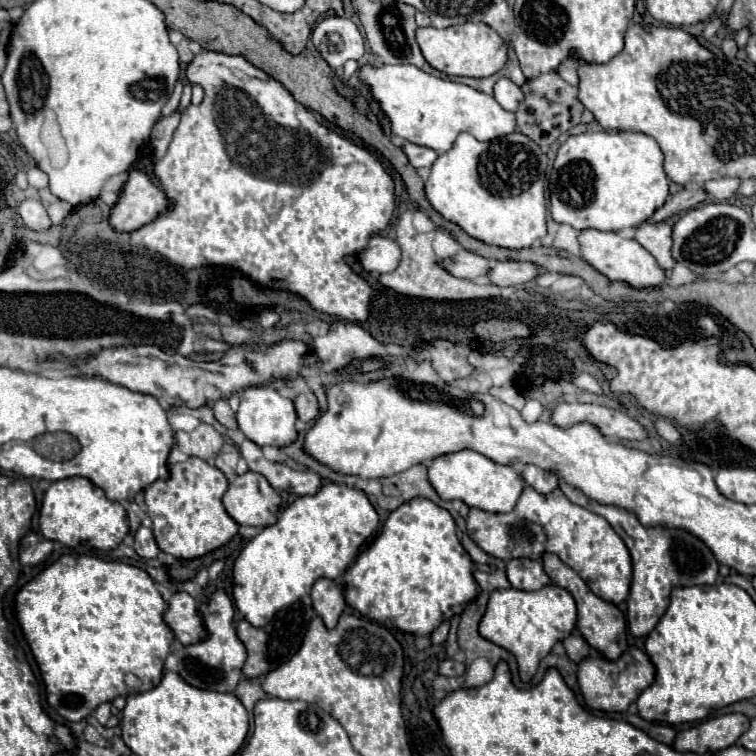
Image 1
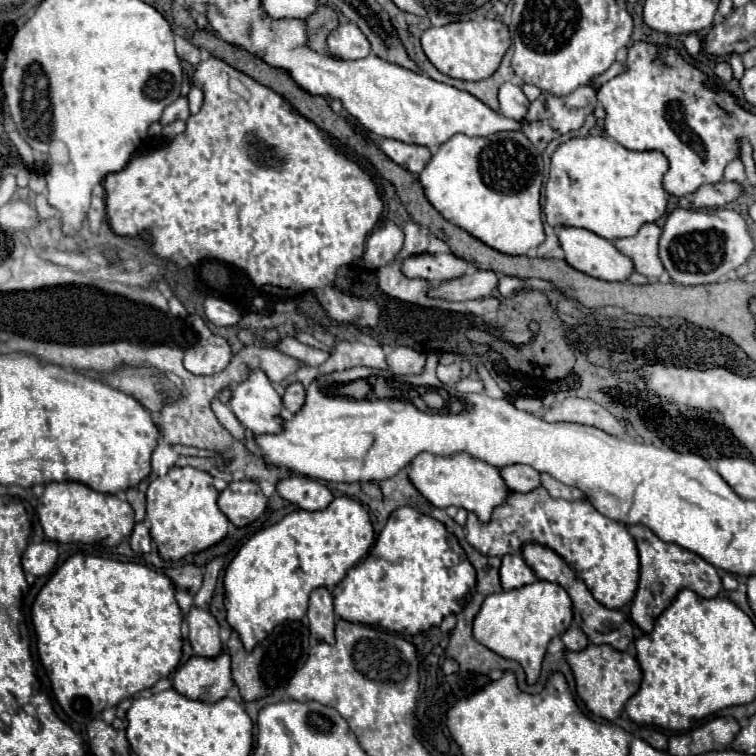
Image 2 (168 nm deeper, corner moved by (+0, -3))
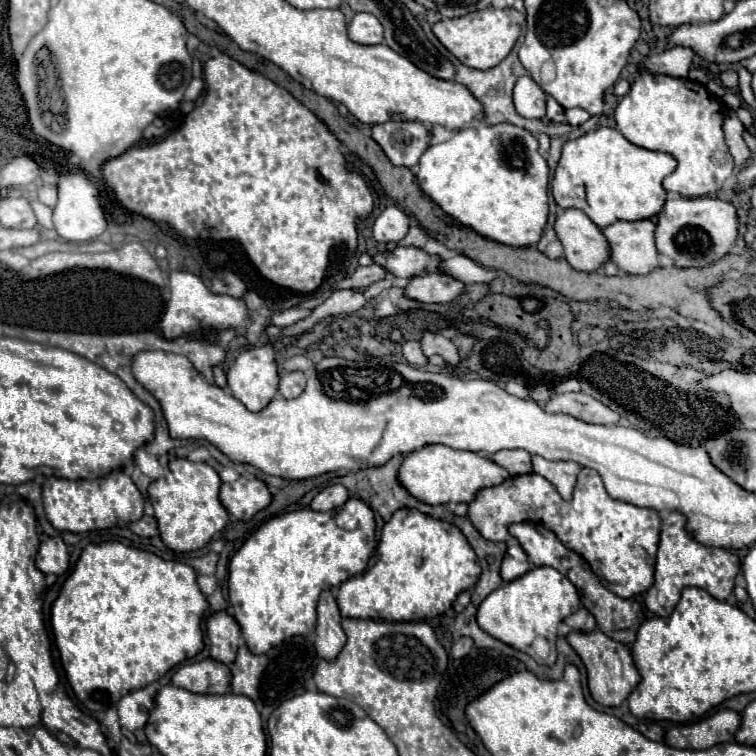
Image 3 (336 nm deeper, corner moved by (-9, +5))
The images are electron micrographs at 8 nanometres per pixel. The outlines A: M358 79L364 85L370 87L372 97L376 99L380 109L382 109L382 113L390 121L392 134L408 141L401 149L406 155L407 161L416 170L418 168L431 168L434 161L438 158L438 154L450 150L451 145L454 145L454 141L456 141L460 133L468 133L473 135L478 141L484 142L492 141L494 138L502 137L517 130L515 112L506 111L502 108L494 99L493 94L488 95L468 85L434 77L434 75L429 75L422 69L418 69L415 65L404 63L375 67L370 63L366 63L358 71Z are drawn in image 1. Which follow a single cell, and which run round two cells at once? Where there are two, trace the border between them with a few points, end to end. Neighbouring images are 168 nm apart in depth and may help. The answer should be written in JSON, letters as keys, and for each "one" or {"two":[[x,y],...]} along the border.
{"A":{"two":[[408,142],[428,146],[437,154]]}}

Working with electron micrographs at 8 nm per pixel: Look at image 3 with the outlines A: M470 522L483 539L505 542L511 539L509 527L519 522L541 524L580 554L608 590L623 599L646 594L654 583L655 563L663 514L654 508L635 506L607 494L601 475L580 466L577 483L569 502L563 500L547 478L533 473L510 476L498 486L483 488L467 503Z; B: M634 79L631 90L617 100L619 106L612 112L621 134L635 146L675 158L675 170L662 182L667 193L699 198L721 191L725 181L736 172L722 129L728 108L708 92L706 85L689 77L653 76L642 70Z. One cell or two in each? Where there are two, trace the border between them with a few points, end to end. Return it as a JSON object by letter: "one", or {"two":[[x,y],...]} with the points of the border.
{"A":"one","B":"one"}

